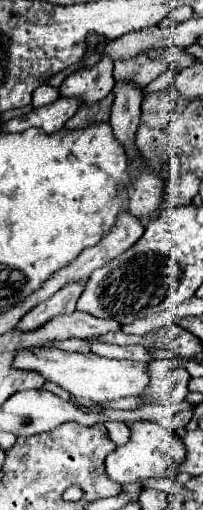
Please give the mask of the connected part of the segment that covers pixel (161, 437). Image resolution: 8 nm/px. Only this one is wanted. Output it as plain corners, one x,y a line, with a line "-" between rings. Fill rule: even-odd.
139,421
131,425
131,437
125,445
117,447
107,459
105,459
105,473
115,483
121,483
121,487
137,483
143,487
143,479
175,479
179,469
179,435
173,431
167,431
151,421

